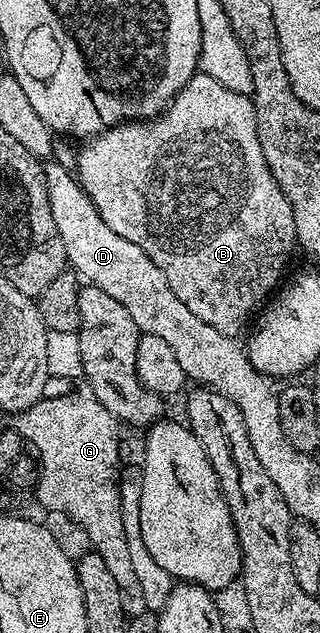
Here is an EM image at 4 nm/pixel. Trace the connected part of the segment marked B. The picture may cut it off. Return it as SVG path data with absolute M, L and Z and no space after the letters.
M198 72L193 75L191 80L187 80L185 87L174 96L167 109L158 114L157 117L148 120L122 122L120 126L113 126L110 130L103 130L100 134L92 135L86 142L89 143L77 154L77 170L75 166L75 174L81 185L88 192L91 201L97 205L99 216L107 224L107 228L111 228L111 232L119 232L119 236L123 236L123 240L131 240L131 244L139 244L139 248L143 248L143 252L147 252L147 256L151 256L151 260L155 260L159 272L163 272L163 276L167 276L167 284L171 284L171 292L175 292L175 296L179 296L179 300L183 300L183 304L187 304L187 308L191 308L191 312L195 312L195 316L199 316L199 320L203 320L203 324L211 324L211 328L219 328L219 332L230 336L240 335L240 330L245 325L248 327L254 321L258 311L268 303L278 287L282 285L283 279L286 277L285 265L288 264L289 257L292 256L293 250L295 251L297 246L297 233L295 232L295 220L291 216L291 204L287 204L287 196L283 196L279 184L275 184L275 176L271 176L271 168L267 168L267 160L263 160L263 148L259 148L259 132L255 124L255 108L253 107L252 97L249 94L240 94L237 91L232 91L231 88L224 87L219 81L212 79L211 76Z

